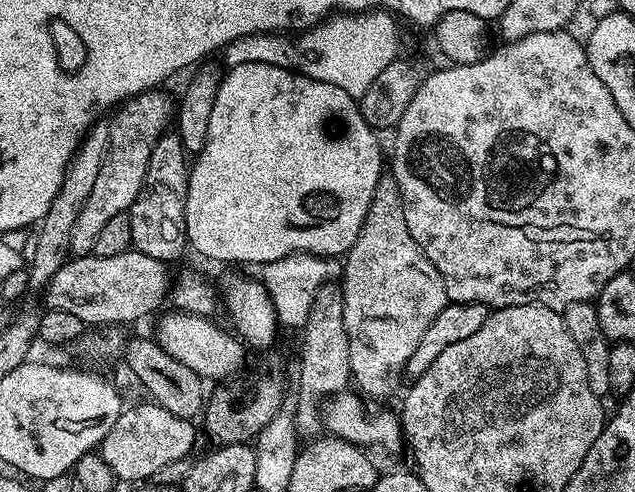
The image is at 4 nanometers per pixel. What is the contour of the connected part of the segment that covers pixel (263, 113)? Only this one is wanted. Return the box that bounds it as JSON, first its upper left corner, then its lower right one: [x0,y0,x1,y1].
[185,62,385,266]

